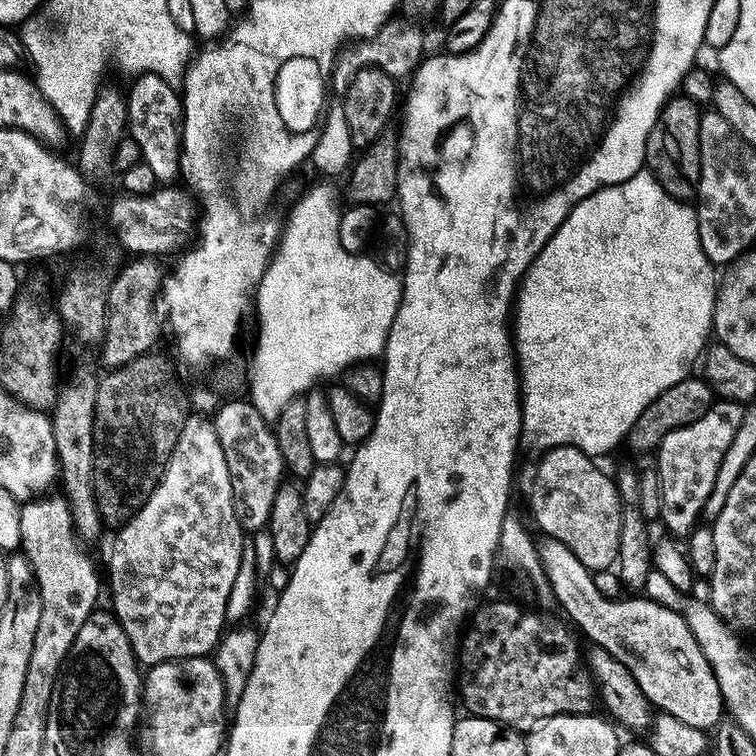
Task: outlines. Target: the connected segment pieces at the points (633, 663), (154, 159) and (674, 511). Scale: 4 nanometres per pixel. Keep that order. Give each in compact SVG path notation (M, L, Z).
M544 538L539 541L538 551L559 611L564 611L592 639L595 647L606 650L630 670L653 709L705 730L715 729L721 723L726 707L718 678L714 678L706 654L702 654L694 634L690 634L687 619L681 613L679 616L675 607L667 608L647 598L604 597L594 586L593 573L574 558L565 544Z
M145 72L137 75L132 89L126 92L127 135L137 143L140 159L150 170L154 170L157 181L172 182L177 179L180 168L180 136L178 119L182 114L182 100L171 83Z
M717 399L697 421L674 429L667 433L664 440L661 441L658 447L660 457L656 460L657 465L655 464L660 473L660 489L662 490L662 510L660 511L659 523L673 537L687 537L688 533L697 527L706 506L707 498L714 490L715 480L718 478L718 468L722 466L726 450L730 449L734 434L737 433L742 423L743 414L744 408L736 401Z

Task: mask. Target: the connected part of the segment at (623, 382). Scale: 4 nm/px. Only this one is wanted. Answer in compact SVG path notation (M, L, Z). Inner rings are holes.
M647 170L635 172L626 182L598 189L594 194L582 198L578 206L570 210L570 214L558 226L558 230L546 246L534 258L528 268L514 301L514 347L518 357L520 370L520 423L519 443L528 448L537 448L543 454L549 448L577 448L593 458L601 458L612 452L620 443L629 439L629 432L634 422L638 421L642 412L664 390L677 385L690 376L692 363L701 359L712 332L712 311L716 305L718 291L717 269L706 258L702 250L702 242L698 238L698 222L696 209L691 203L676 200L666 194L664 187L656 181L655 176Z

